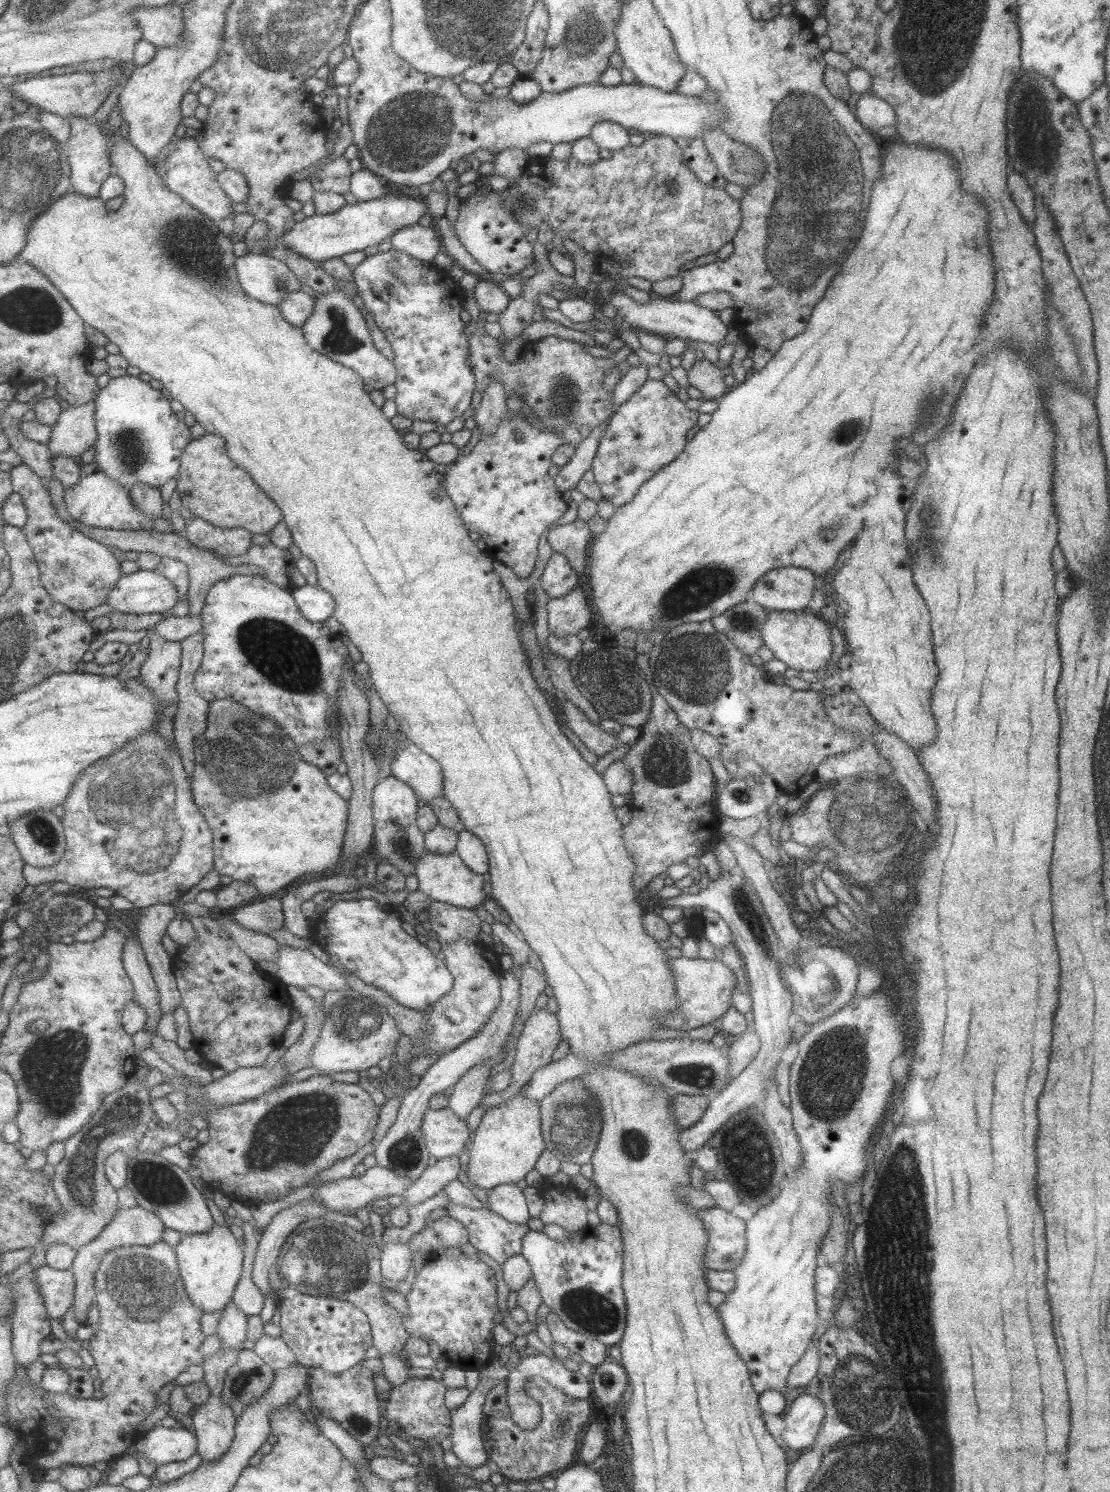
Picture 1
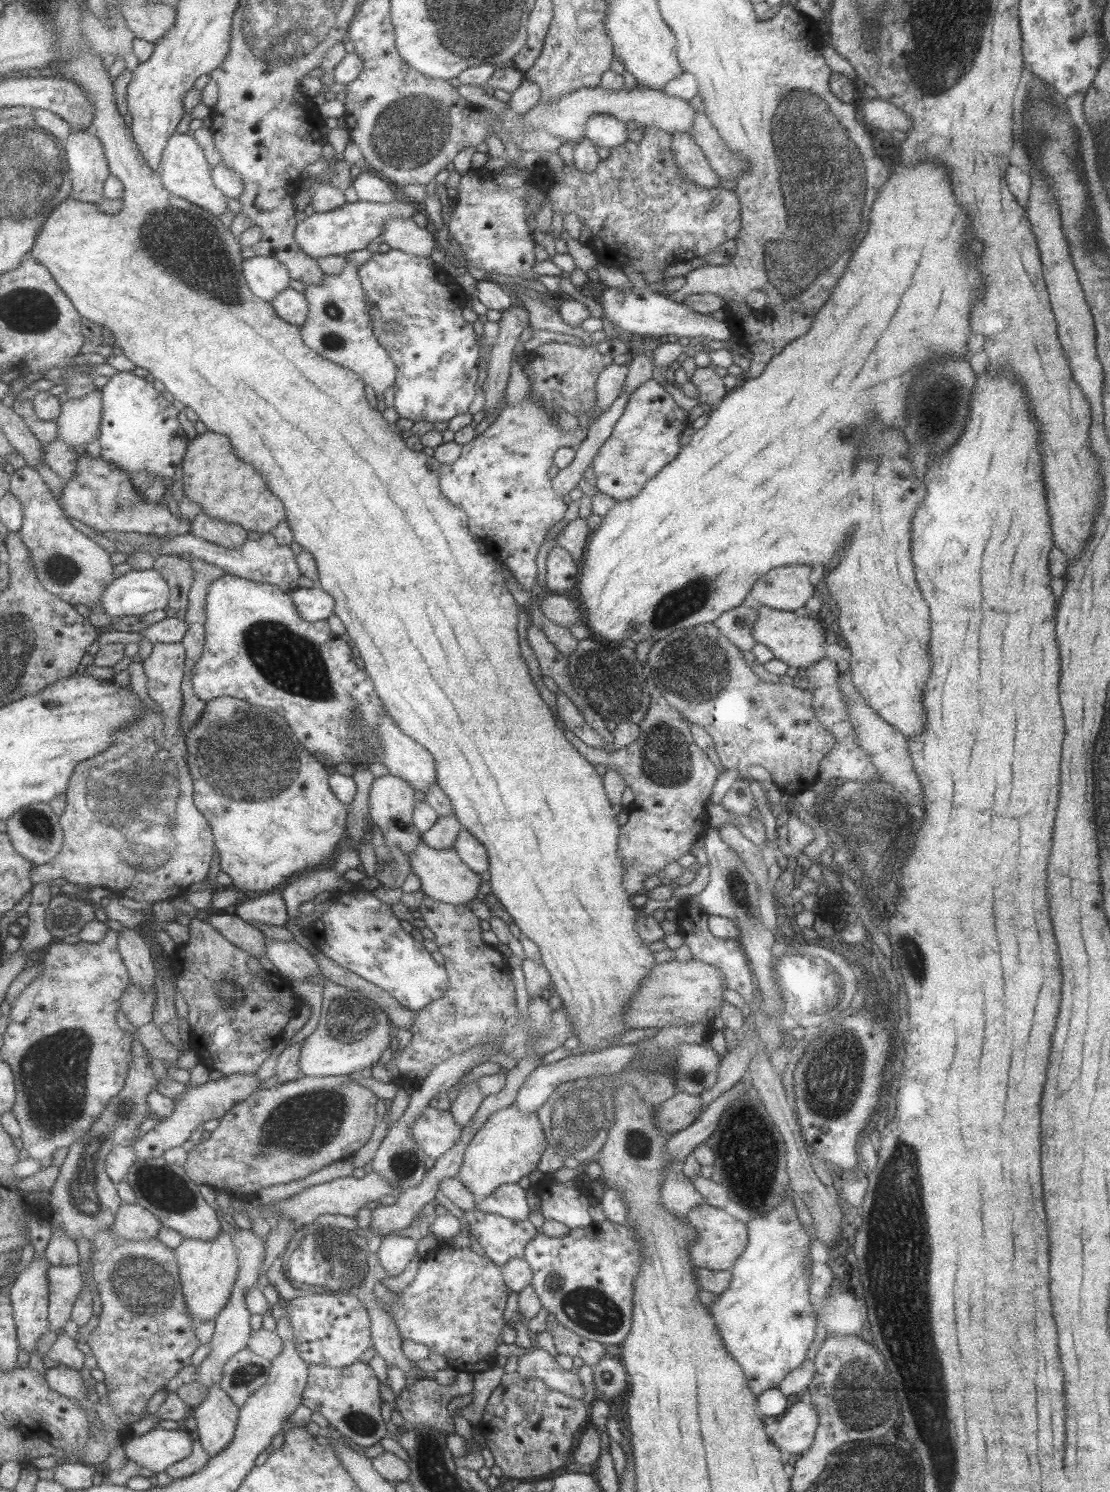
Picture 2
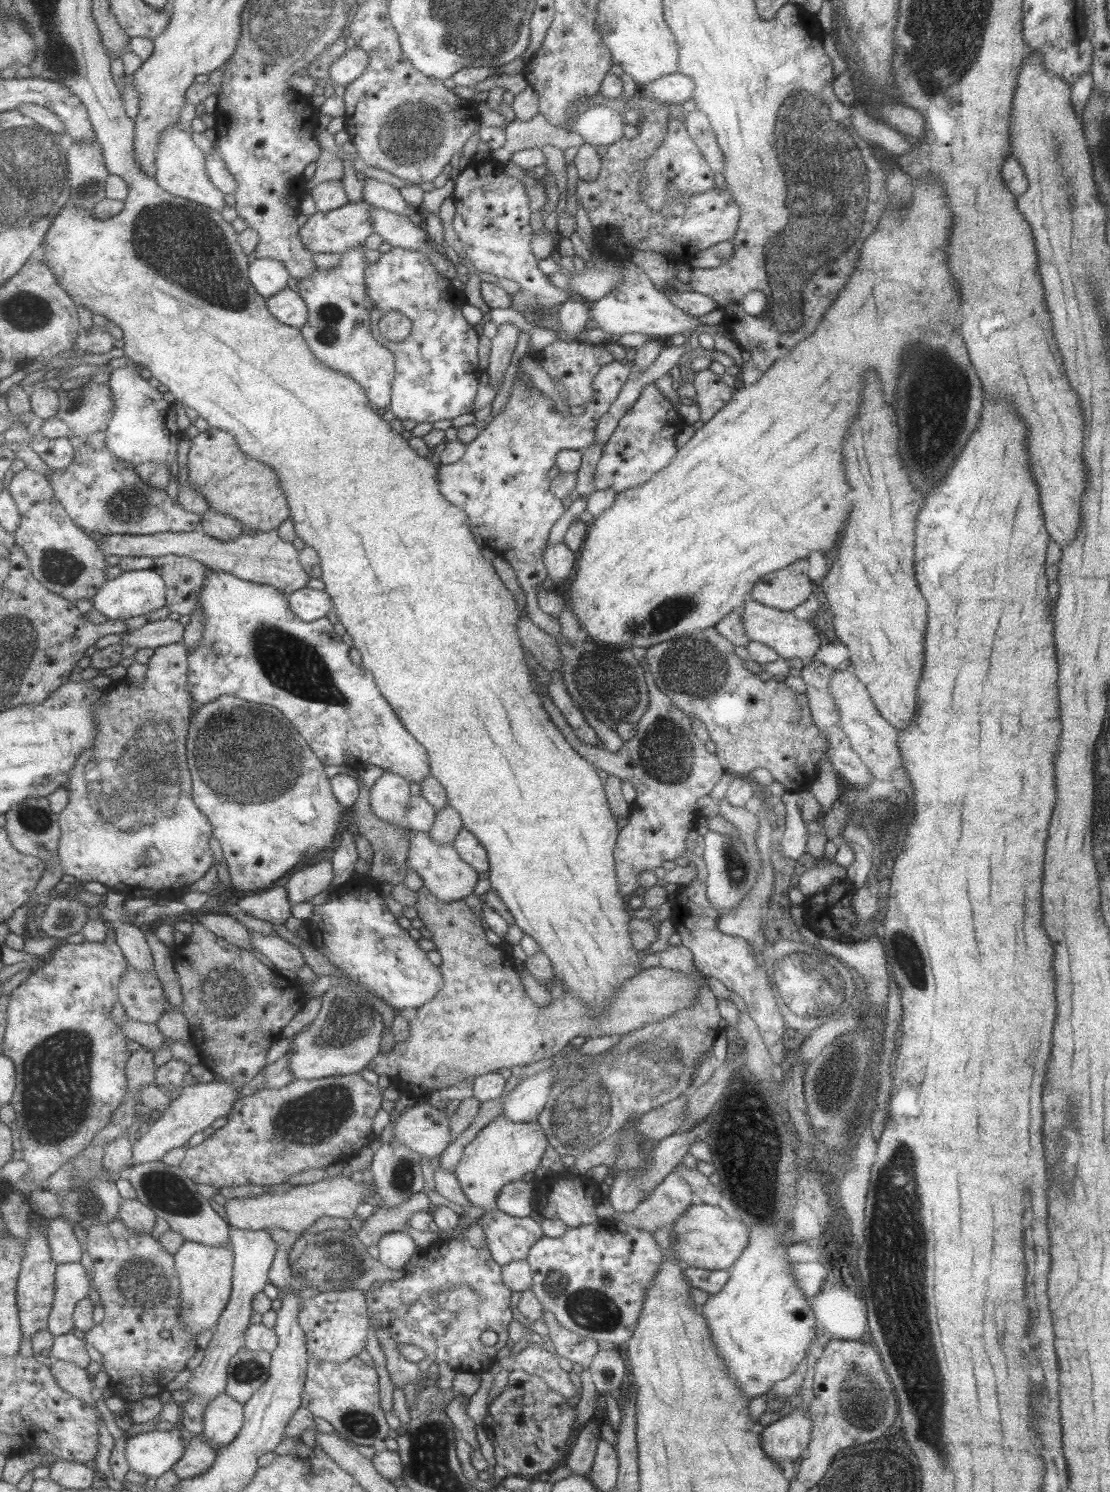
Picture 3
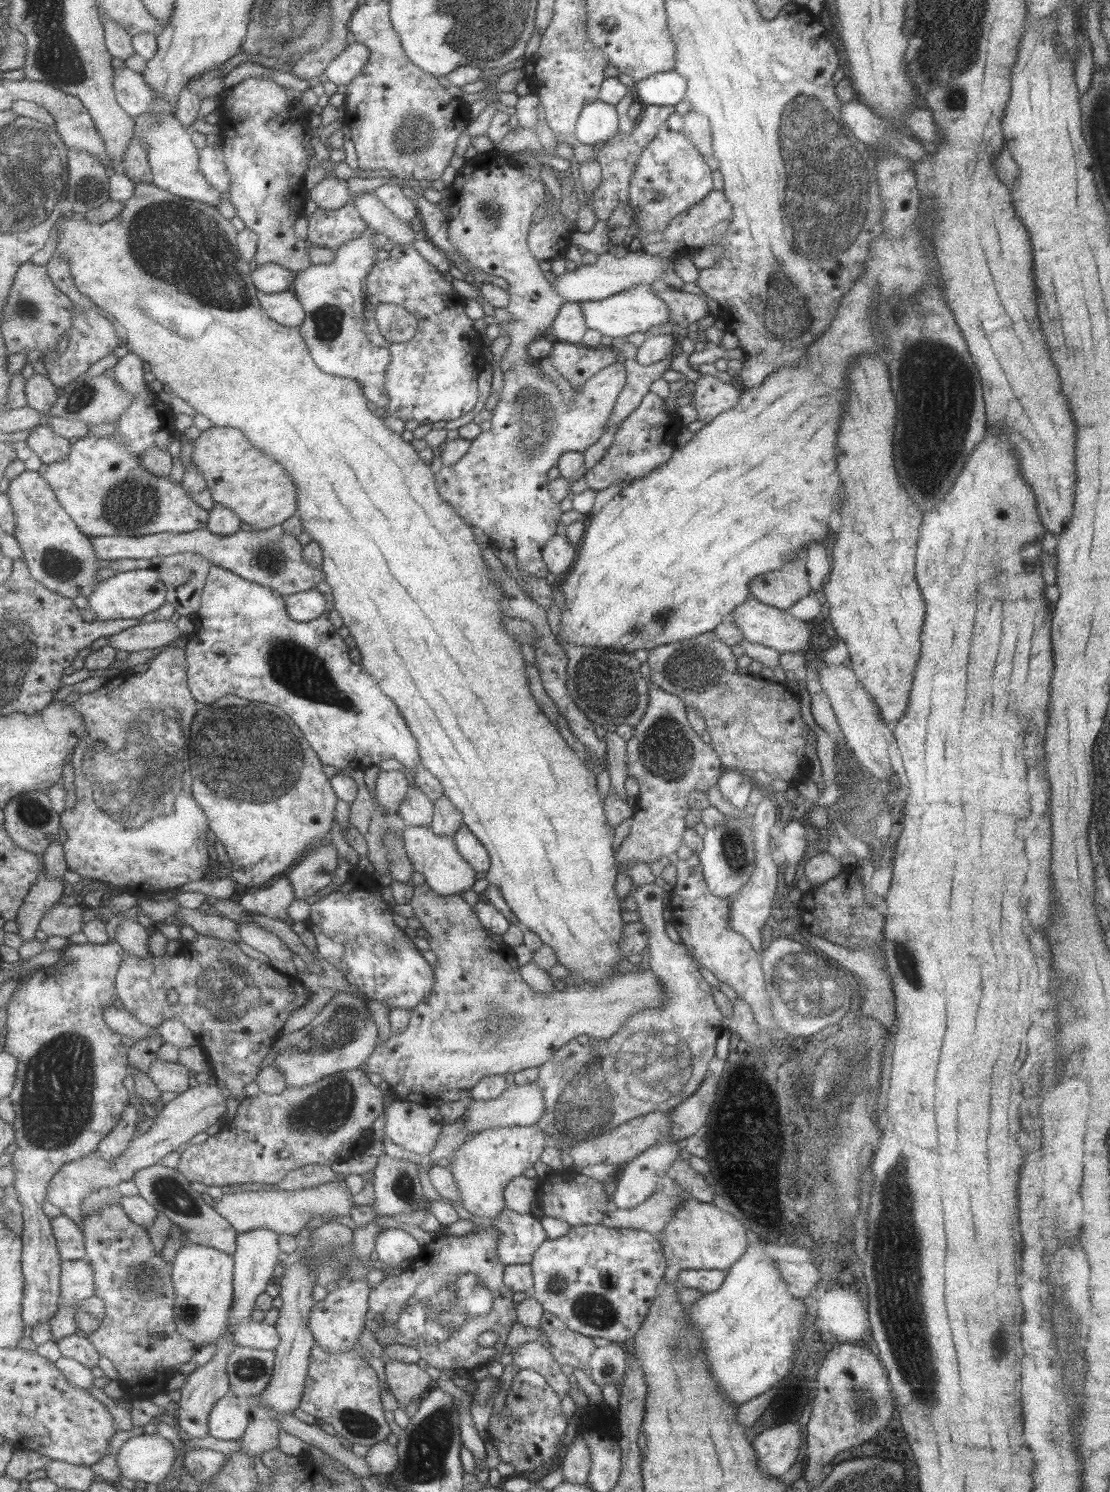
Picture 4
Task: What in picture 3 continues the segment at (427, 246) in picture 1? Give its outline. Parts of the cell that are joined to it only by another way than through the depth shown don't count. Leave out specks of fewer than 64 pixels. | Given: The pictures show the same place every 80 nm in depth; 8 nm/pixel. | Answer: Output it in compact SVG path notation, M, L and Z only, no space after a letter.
M368 202L364 203L370 210L372 230L382 238L383 243L386 242L391 247L417 251L428 245L428 234L422 225L413 224L407 214L394 213L368 204Z

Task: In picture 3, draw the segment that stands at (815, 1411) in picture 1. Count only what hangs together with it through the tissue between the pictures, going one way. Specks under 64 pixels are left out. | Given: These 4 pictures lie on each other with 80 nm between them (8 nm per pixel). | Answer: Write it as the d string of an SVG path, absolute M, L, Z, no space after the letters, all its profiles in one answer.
M791 1408L791 1412L782 1416L781 1420L774 1421L763 1429L760 1434L760 1445L768 1454L768 1457L771 1457L780 1468L779 1463L783 1458L794 1461L801 1454L801 1450L807 1448L811 1429L812 1424L808 1412L806 1413L801 1408Z

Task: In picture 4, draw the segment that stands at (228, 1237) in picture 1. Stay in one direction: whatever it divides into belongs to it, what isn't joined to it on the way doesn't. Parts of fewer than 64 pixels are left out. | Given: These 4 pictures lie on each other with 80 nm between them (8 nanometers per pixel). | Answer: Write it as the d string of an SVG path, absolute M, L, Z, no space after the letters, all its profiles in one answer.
M199 1244L185 1246L178 1253L173 1270L173 1282L175 1290L177 1290L176 1323L178 1331L191 1339L197 1347L213 1343L227 1330L230 1310L233 1309L233 1302L235 1302L234 1272L235 1258L233 1258L233 1254Z

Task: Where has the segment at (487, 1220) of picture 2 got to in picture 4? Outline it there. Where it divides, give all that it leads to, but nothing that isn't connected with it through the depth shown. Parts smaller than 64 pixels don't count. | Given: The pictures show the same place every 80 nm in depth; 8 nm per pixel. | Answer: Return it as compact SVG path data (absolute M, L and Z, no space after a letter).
M503 1208L492 1221L486 1221L499 1233L497 1259L501 1265L529 1264L533 1252L547 1240L540 1220L530 1213L517 1214Z

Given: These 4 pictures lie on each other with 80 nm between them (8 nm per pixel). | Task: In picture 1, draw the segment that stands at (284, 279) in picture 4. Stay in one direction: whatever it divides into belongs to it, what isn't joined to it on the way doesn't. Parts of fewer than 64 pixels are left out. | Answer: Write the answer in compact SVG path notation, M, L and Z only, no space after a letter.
M246 254L238 258L239 281L259 301L279 306L289 295L300 291L295 272L282 260L267 254Z

